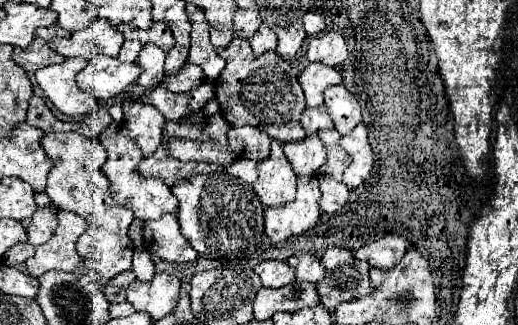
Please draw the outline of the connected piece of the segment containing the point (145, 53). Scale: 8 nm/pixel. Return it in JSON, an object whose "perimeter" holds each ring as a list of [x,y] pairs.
{"perimeter":[[[145,44],[137,58],[137,64],[143,70],[143,74],[137,78],[137,84],[143,88],[149,88],[149,90],[163,84],[163,80],[165,80],[163,62],[165,62],[165,52],[153,44]]]}

